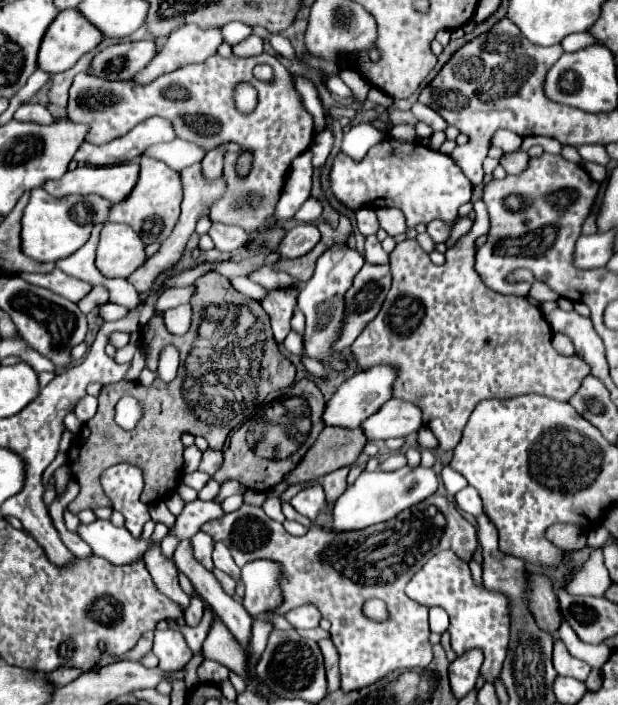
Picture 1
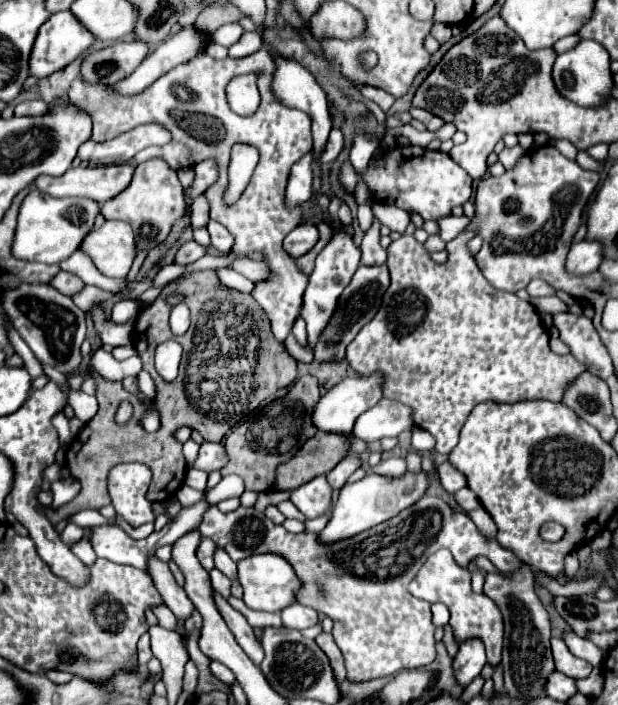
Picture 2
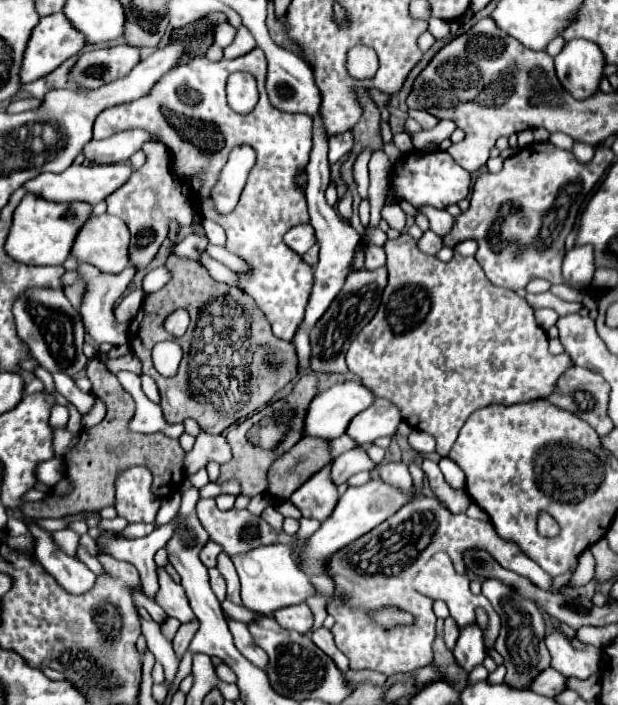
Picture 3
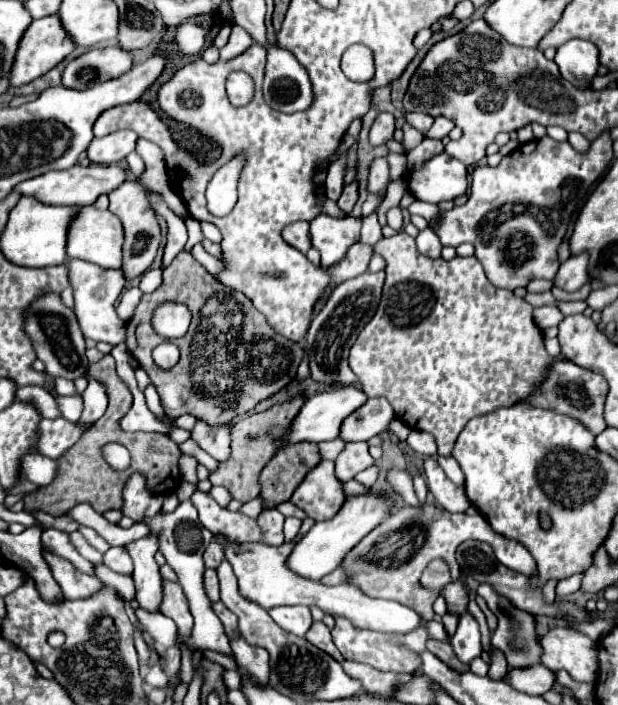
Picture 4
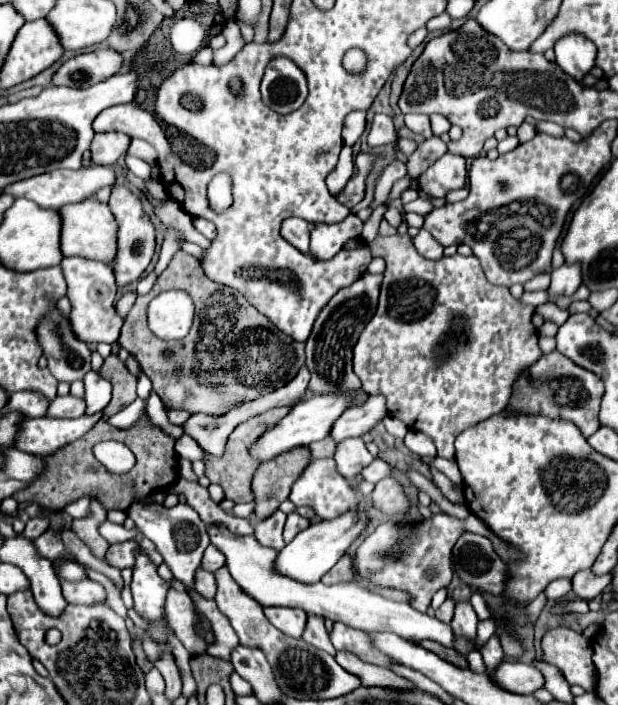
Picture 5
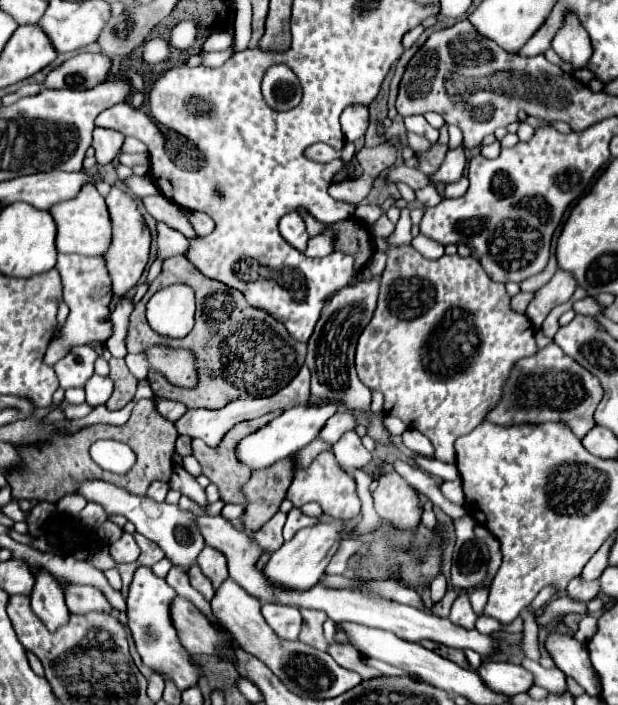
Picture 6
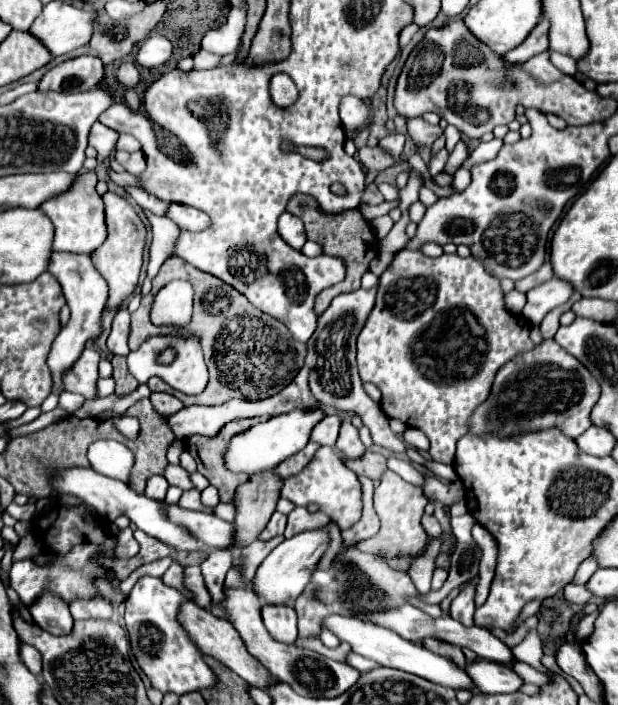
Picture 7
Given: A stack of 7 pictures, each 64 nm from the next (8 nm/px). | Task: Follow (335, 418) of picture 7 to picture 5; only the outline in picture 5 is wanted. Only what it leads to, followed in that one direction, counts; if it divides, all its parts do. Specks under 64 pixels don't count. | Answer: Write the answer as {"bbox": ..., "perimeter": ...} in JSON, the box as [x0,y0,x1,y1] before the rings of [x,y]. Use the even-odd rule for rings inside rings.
{"bbox":[330,396,386,442],"perimeter":[[[368,396],[368,400],[360,406],[347,409],[333,424],[330,430],[330,438],[334,442],[342,442],[350,436],[362,436],[364,432],[370,432],[374,424],[378,424],[386,410],[386,398],[384,396]]]}

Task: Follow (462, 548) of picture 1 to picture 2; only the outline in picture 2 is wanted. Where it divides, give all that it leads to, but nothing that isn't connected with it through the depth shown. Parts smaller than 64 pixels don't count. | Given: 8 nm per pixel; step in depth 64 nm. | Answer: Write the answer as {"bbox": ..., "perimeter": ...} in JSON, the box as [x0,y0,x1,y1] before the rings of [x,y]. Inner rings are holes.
{"bbox":[200,504,528,682],"perimeter":[[[210,504],[202,516],[200,532],[224,548],[234,562],[248,558],[248,554],[284,554],[304,582],[298,602],[312,606],[334,620],[332,636],[344,654],[348,678],[352,682],[422,668],[436,658],[436,626],[432,622],[430,604],[408,592],[408,584],[430,554],[448,548],[462,568],[478,554],[490,558],[490,562],[502,572],[518,572],[522,566],[528,566],[512,550],[502,548],[496,538],[484,538],[478,526],[474,526],[464,512],[452,510],[450,506],[436,508],[434,512],[420,510],[418,504],[410,506],[380,526],[356,534],[356,538],[350,538],[348,542],[338,542],[336,546],[320,546],[316,534],[290,534],[284,526],[270,522],[262,512],[242,506],[234,512],[222,514],[214,504]],[[384,546],[390,546],[396,552],[374,554]]]}

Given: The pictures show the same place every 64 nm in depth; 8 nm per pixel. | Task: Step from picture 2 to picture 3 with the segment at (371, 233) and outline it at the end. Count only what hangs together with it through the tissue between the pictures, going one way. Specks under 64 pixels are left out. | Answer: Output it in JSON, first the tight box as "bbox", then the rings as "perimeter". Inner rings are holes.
{"bbox":[362,150,392,270],"perimeter":[[[376,150],[370,158],[370,186],[368,186],[368,198],[372,204],[372,216],[370,216],[370,226],[378,226],[380,220],[380,210],[386,200],[386,192],[390,190],[390,174],[392,166],[388,162],[388,156],[382,150]],[[362,242],[364,250],[366,250],[366,268],[368,270],[376,270],[376,268],[382,268],[386,264],[386,254],[380,246],[372,246],[372,244],[366,244]]]}

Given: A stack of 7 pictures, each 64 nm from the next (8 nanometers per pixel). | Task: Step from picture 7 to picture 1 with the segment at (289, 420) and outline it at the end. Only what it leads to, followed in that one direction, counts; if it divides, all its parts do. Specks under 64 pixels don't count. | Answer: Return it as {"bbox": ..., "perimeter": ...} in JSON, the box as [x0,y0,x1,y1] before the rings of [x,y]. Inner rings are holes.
{"bbox":[322,366,396,428],"perimeter":[[[374,366],[372,370],[364,370],[354,374],[352,378],[344,380],[338,390],[332,394],[328,400],[324,412],[322,412],[322,422],[326,426],[338,426],[338,428],[358,428],[368,414],[374,414],[390,396],[392,396],[392,382],[396,378],[396,370],[388,366]]]}

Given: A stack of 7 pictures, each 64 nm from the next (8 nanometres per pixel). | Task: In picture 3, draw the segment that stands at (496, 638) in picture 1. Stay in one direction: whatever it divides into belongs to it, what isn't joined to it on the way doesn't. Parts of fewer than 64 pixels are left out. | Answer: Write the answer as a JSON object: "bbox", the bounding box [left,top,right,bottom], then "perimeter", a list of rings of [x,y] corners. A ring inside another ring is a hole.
{"bbox":[416,552,500,646],"perimeter":[[[438,552],[438,554],[434,554],[434,556],[428,560],[428,564],[420,570],[420,574],[418,574],[418,578],[416,578],[416,590],[418,590],[420,594],[426,594],[426,596],[434,598],[434,600],[444,600],[444,602],[448,604],[448,608],[450,608],[450,616],[456,620],[456,624],[458,624],[460,628],[466,626],[466,624],[476,622],[476,620],[474,620],[474,608],[476,608],[476,606],[482,606],[482,608],[486,610],[486,614],[488,614],[488,628],[486,628],[486,632],[484,632],[484,642],[486,642],[488,646],[494,644],[496,634],[498,634],[498,630],[500,630],[500,616],[492,610],[490,602],[488,602],[482,594],[480,594],[480,596],[474,596],[474,594],[470,592],[470,580],[468,580],[468,578],[462,578],[460,574],[456,574],[456,570],[454,570],[452,560],[448,558],[448,554]]]}

